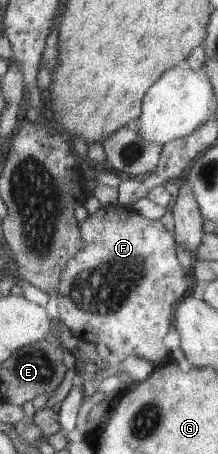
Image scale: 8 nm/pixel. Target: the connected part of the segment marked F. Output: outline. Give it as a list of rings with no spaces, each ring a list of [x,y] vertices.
[[[119,204],[103,205],[98,212],[90,214],[80,224],[80,230],[83,231],[84,250],[80,250],[76,254],[76,258],[72,258],[68,262],[67,269],[64,270],[60,279],[60,290],[58,290],[59,314],[60,320],[64,324],[63,328],[70,330],[75,338],[95,344],[105,344],[112,353],[120,357],[120,361],[123,361],[126,357],[136,356],[161,366],[164,364],[164,360],[168,358],[168,354],[170,354],[170,348],[166,348],[166,344],[164,344],[164,336],[170,332],[170,328],[174,325],[177,305],[184,299],[184,294],[190,288],[190,275],[188,276],[188,272],[184,272],[182,264],[178,260],[178,252],[176,252],[178,244],[176,244],[177,240],[174,240],[175,236],[172,236],[171,232],[166,230],[166,226],[160,220],[146,218],[146,216],[142,216],[140,212],[136,212],[131,207]]]

